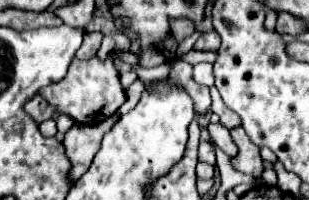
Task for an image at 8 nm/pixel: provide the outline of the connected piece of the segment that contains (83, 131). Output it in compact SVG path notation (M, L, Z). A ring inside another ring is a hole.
M109 116L105 122L93 124L93 126L75 122L69 128L63 144L65 144L67 156L73 164L73 168L71 168L73 180L87 172L87 168L91 166L91 160L95 158L95 152L99 150L99 140L103 138L103 132L107 132L107 128L111 128L111 124L115 124L115 116Z

